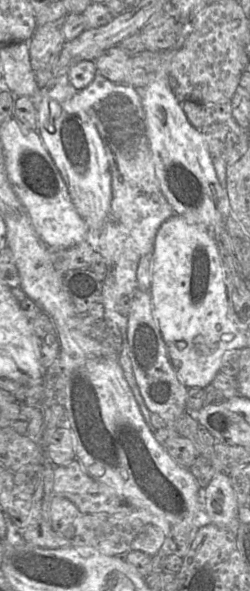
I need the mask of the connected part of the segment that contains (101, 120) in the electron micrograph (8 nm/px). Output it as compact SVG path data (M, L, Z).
M97 73L94 80L78 91L78 104L96 126L105 146L112 179L112 201L109 217L100 229L90 229L86 241L99 252L106 263L107 276L103 281L102 304L104 319L117 324L122 331L123 349L118 361L140 407L144 420L160 444L169 436L168 430L156 429L134 376L127 342L128 316L116 311L116 303L124 295L137 290L137 268L140 259L153 251L157 232L163 222L175 213L161 191L146 134L145 113L141 92L127 84L117 84Z

